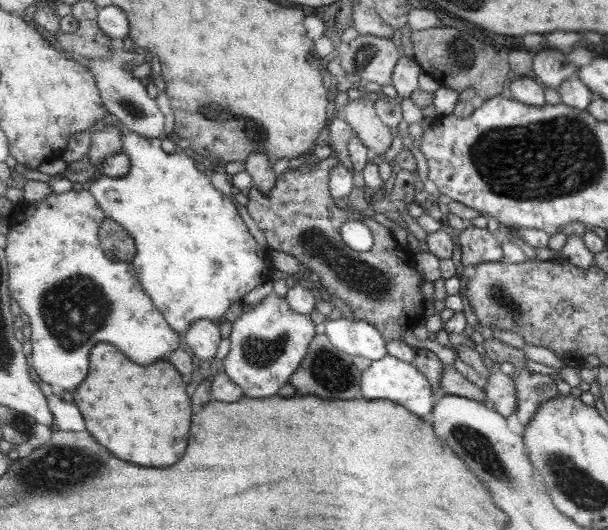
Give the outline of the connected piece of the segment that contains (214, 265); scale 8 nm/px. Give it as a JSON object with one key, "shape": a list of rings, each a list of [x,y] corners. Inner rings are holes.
{"shape":[[[123,125],[120,128],[122,152],[132,161],[132,169],[122,178],[103,176],[94,181],[90,190],[108,218],[121,223],[134,240],[136,254],[131,264],[136,268],[144,291],[177,332],[185,333],[199,319],[217,321],[223,318],[233,303],[242,302],[249,291],[271,280],[275,268],[270,255],[251,237],[231,197],[225,197],[209,183],[209,177],[197,169],[193,157],[183,152],[169,155],[161,149],[161,137],[147,139]]]}

